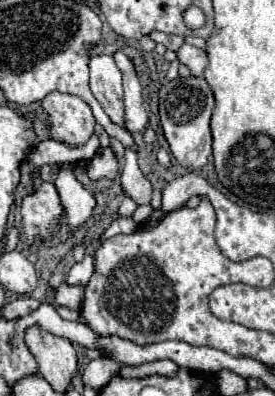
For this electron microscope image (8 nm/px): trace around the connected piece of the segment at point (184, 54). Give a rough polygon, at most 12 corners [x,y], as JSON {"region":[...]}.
{"region":[[183,44],[177,50],[181,64],[193,76],[203,76],[207,66],[205,50]]}

